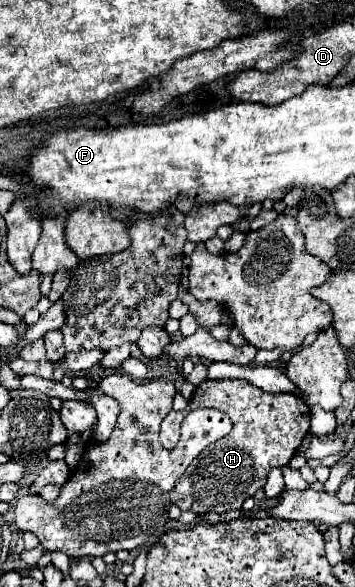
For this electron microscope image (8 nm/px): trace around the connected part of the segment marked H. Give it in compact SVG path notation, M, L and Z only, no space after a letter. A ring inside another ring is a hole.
M221 379L221 381L203 381L197 385L187 409L171 411L160 427L160 441L166 449L174 448L180 436L180 427L185 415L199 407L213 407L229 415L233 421L233 429L227 437L209 445L179 477L171 501L181 511L193 511L197 515L205 515L227 497L227 511L241 509L243 501L253 497L259 489L263 489L267 481L267 473L271 467L283 467L297 453L303 439L309 433L309 417L311 411L299 395L291 393L265 393L263 389L237 379Z

